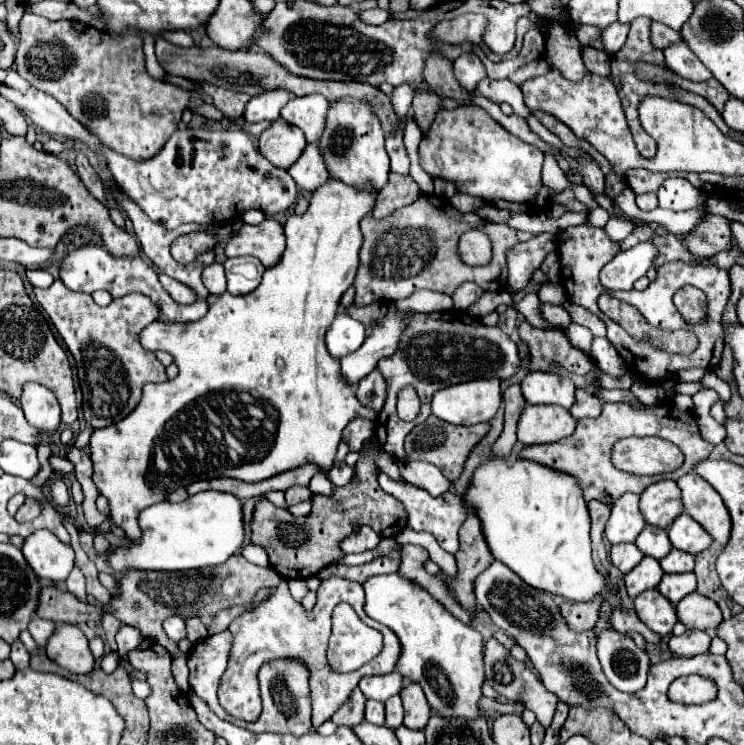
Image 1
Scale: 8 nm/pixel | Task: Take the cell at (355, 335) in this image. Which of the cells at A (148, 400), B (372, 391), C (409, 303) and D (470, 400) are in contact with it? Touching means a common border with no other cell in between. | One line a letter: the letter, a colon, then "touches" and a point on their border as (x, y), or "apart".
A: touches (325, 335)
B: apart
C: apart
D: apart

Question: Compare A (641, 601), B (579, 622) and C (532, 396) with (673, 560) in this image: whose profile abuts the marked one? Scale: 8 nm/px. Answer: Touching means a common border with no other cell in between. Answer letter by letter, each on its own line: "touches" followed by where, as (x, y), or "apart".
A: apart
B: apart
C: apart

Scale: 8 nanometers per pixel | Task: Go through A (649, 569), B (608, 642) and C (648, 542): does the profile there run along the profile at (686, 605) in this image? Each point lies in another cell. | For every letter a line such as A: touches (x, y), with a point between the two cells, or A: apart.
A: apart
B: apart
C: apart

